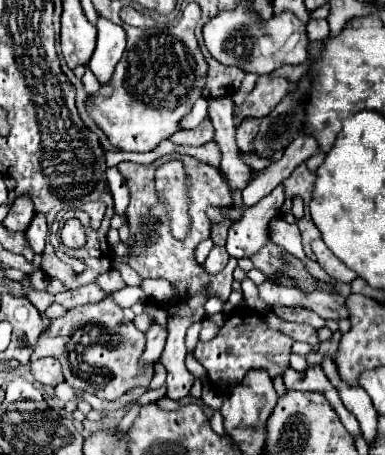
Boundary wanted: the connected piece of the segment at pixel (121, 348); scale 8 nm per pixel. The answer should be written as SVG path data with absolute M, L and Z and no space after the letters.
M105 298L99 304L71 308L65 316L51 320L49 330L41 334L31 358L57 358L71 388L87 390L101 400L113 402L133 386L149 388L153 364L141 364L143 350L145 334L125 318L123 310L113 302L113 298Z

